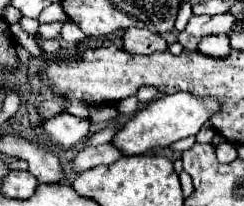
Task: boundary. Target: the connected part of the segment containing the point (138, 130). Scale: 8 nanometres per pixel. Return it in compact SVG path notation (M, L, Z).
M173 93L163 95L151 103L147 103L143 109L139 109L125 127L119 127L115 137L111 139L111 145L121 151L121 155L143 155L157 147L169 147L171 143L185 139L189 135L197 135L201 125L219 109L215 99L197 99L191 93Z

